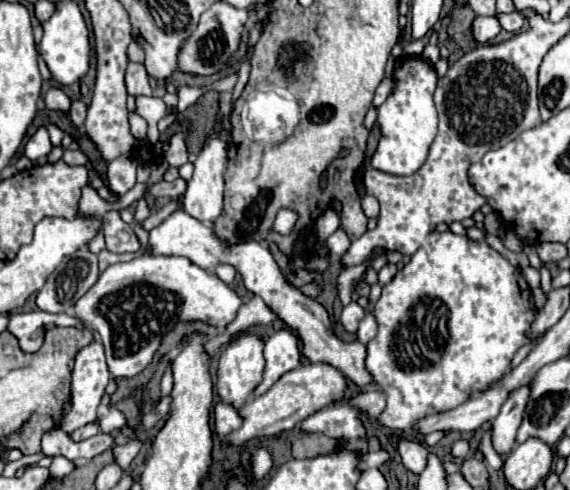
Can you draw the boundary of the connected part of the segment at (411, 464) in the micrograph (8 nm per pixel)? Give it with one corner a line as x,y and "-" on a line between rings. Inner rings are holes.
400,438
398,440
398,452
400,452
400,458
404,462
404,466
414,472
414,474
420,474
428,462
428,450
424,448
424,444
416,442
416,440
404,440

